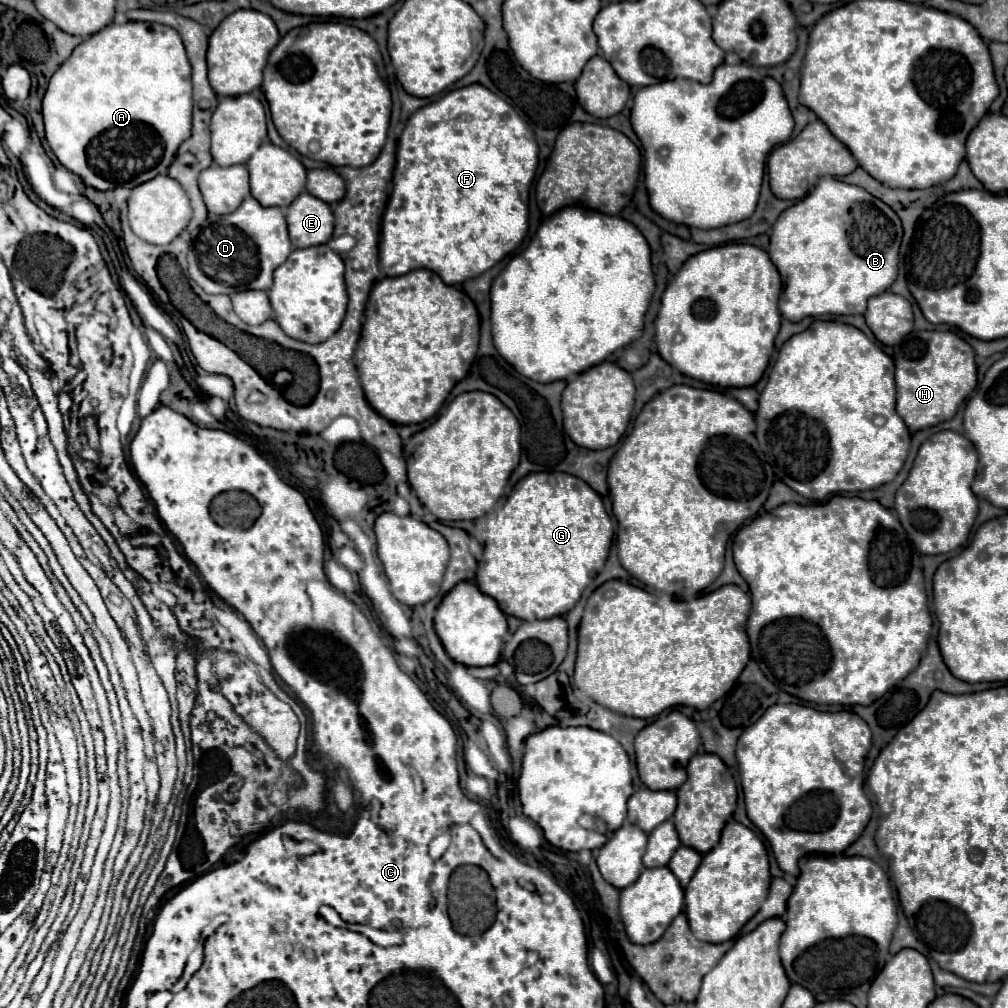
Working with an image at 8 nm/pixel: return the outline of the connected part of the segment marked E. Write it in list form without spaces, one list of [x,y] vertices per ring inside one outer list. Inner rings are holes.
[[[302,192],[288,208],[286,222],[294,248],[326,244],[332,238],[334,214],[326,202]]]

